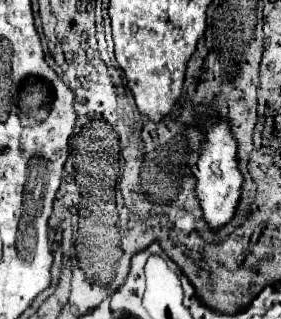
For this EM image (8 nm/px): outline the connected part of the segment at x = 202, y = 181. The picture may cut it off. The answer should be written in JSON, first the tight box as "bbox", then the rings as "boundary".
{"bbox":[192,124,242,230],"boundary":[[[206,124],[206,148],[198,160],[198,164],[192,168],[196,176],[196,196],[200,200],[204,218],[212,230],[218,230],[224,226],[236,210],[236,204],[240,200],[240,186],[242,186],[242,174],[236,166],[236,142],[230,136],[230,130],[226,124]]]}

